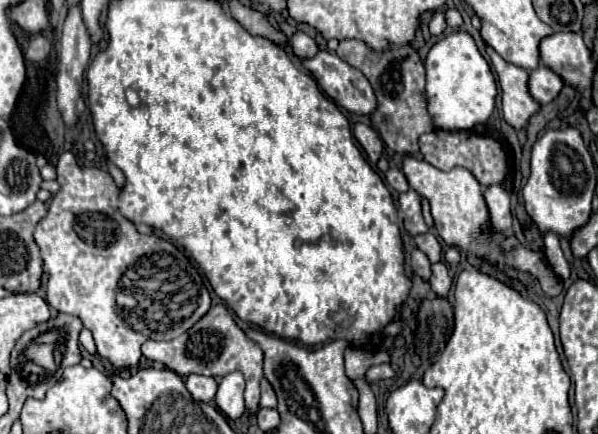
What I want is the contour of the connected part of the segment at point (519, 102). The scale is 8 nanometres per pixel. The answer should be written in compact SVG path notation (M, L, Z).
M486 47L492 67L498 75L498 85L502 89L502 113L504 121L514 129L526 127L528 119L540 109L540 105L528 93L528 71L504 61L492 47Z

